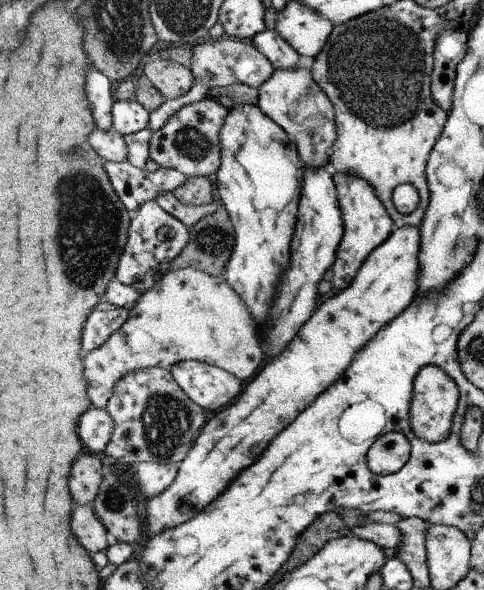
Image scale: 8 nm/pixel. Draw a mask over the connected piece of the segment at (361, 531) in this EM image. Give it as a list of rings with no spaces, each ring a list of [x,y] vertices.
[[[369,520],[365,523],[361,522],[359,526],[349,528],[349,535],[378,543],[386,551],[388,560],[395,557],[397,546],[403,540],[403,534],[397,525],[391,526]]]

